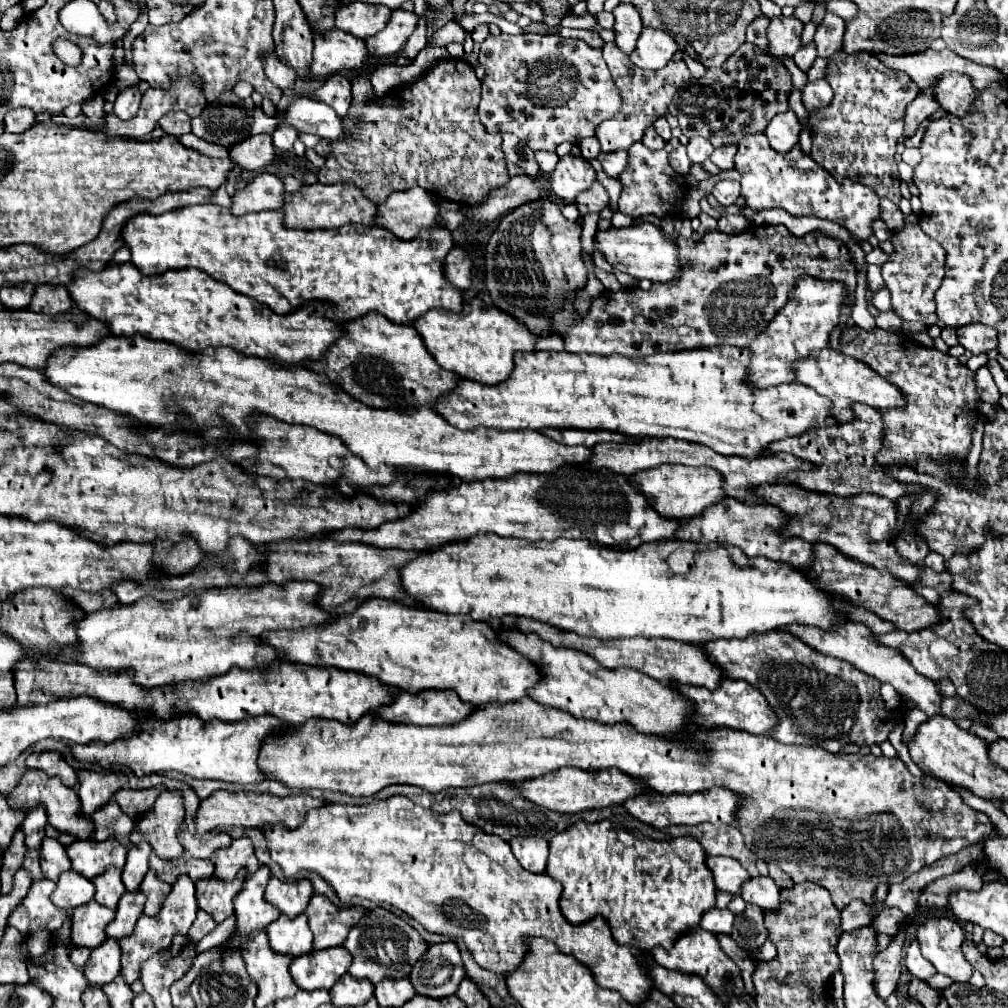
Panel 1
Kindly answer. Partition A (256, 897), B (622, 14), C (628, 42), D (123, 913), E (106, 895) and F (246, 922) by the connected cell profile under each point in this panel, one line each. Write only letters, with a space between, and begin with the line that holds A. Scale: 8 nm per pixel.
A F
B C
D
E

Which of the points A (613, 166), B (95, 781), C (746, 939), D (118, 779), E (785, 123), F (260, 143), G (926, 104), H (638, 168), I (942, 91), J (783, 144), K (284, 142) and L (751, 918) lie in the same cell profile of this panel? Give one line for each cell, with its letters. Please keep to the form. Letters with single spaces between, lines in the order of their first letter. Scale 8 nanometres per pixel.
A
B D
C L
E J
F
G
H
I
K

